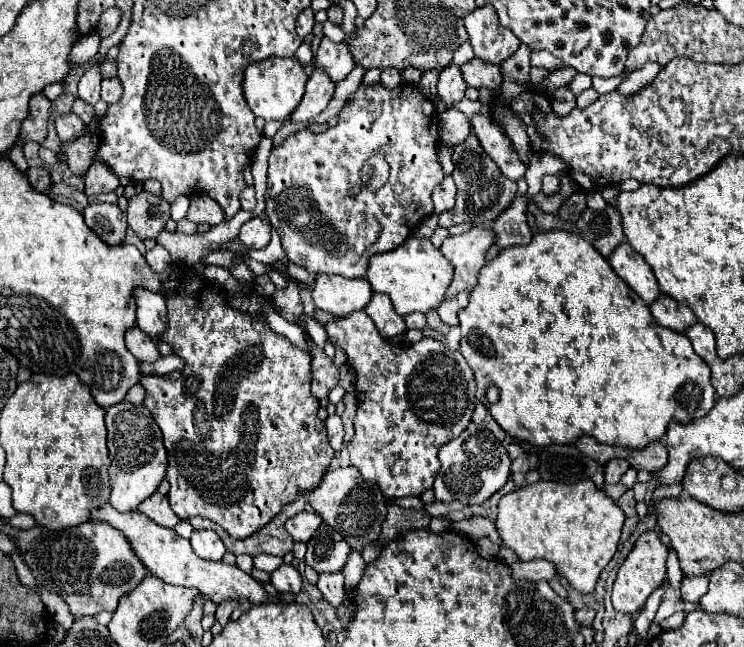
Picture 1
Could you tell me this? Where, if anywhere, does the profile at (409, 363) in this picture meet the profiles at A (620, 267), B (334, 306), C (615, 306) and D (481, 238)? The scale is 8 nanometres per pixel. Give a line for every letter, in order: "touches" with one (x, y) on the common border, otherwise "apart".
A: apart
B: touches (351, 312)
C: touches (471, 371)
D: apart

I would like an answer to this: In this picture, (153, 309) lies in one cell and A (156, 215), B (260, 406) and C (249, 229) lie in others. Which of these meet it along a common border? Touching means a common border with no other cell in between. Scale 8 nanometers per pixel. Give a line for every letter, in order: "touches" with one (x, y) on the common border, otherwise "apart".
A: apart
B: touches (166, 316)
C: apart

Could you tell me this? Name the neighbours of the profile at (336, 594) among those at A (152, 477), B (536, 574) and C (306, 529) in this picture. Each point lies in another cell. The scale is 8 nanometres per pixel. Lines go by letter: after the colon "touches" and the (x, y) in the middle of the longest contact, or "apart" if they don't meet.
A: apart
B: apart
C: apart

